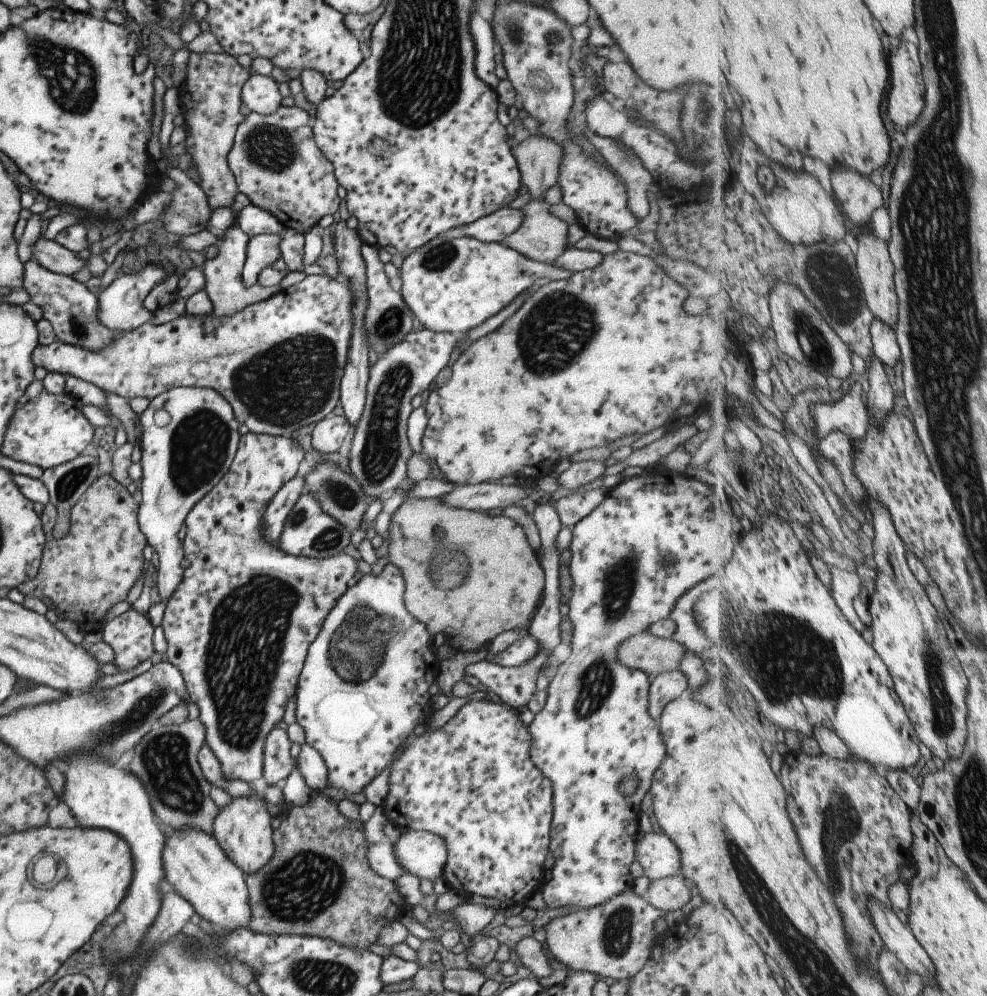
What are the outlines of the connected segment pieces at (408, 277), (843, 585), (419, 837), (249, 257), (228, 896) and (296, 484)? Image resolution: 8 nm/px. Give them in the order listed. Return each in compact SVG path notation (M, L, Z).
M438 236L429 242L404 260L402 268L399 270L400 278L403 281L400 294L410 308L410 312L413 312L415 318L422 322L424 328L437 333L446 332L461 336L468 330L480 326L488 318L496 316L524 290L528 290L532 286L546 284L548 280L566 279L574 276L572 271L526 258L500 242L480 242L470 236L459 238Z
M832 566L832 574L834 574L834 586L832 586L832 594L838 601L840 608L844 610L848 620L860 631L865 628L871 628L862 620L862 616L858 614L858 610L854 608L854 600L862 594L864 588L862 578L856 572L848 572L842 570L838 566Z
M431 831L403 832L394 851L397 862L406 873L432 882L442 877L447 862L447 847L439 834Z
M262 234L252 237L246 250L246 260L242 267L242 285L244 288L258 284L259 272L268 266L273 266L280 254L279 234Z
M187 827L186 832L174 832L168 836L166 852L164 852L165 879L174 884L174 889L194 908L194 911L212 923L215 929L232 933L237 929L248 929L251 924L251 907L249 891L245 882L245 875L237 868L219 848L214 836L209 836L193 827Z
M295 476L287 484L281 486L274 499L270 502L263 523L265 524L265 539L278 542L284 532L285 521L294 509L296 502L305 490L304 477Z

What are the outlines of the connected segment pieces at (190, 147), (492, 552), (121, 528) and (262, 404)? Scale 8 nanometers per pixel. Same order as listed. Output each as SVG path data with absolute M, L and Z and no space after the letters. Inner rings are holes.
M192 53L187 75L179 87L181 111L188 126L186 153L198 170L200 182L197 186L204 192L212 212L217 208L230 209L239 194L235 177L228 167L227 157L234 145L238 126L246 116L242 90L251 76L250 69L242 68L237 58L227 53Z
M439 498L410 499L394 512L389 533L390 552L385 558L378 558L372 573L380 575L387 565L394 566L405 581L404 601L408 613L428 629L432 637L443 634L450 649L463 651L462 644L468 644L464 636L482 636L482 644L488 646L499 635L530 627L542 602L545 575L536 551L518 522L506 516L488 518L480 512L454 510L442 505Z
M110 473L101 474L70 508L70 530L58 539L52 535L56 507L46 503L40 516L46 544L38 574L17 589L25 596L48 598L61 618L72 620L84 632L103 628L108 612L114 604L126 600L148 564L142 555L148 541L138 526L139 500Z
M309 275L232 316L214 318L210 312L202 316L186 314L158 326L148 321L130 332L121 333L120 338L106 344L102 352L58 340L48 346L38 344L32 352L32 362L47 372L76 376L82 382L127 400L136 396L152 400L176 387L212 388L232 405L234 418L246 425L250 433L290 437L292 432L320 422L340 404L340 382L354 328L354 316L350 314L352 296L354 292L346 276L334 279L328 275Z

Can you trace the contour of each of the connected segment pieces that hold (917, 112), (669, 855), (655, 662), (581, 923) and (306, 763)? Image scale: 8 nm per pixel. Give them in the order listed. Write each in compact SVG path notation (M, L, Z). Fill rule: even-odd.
M904 42L900 48L894 48L890 54L890 64L894 68L894 84L892 84L888 114L896 124L912 126L918 122L918 118L926 108L926 80L918 46L912 42Z
M652 830L650 833L644 832L644 837L637 844L638 860L644 869L644 874L649 880L660 880L666 876L676 876L680 874L680 852L676 845L666 834Z
M650 632L632 636L617 649L618 661L630 669L645 672L650 678L680 669L686 648L672 639L654 636Z
M628 890L604 905L578 910L558 917L548 925L546 942L550 952L572 971L589 971L600 978L614 980L634 977L642 971L655 943L658 924L671 927L684 920L681 909L664 912L652 906L645 898Z
M307 743L300 746L302 751L300 752L299 758L297 760L296 768L302 772L306 784L313 792L324 792L326 789L330 788L329 772L327 770L326 764L323 759L319 756L319 753L312 749Z

